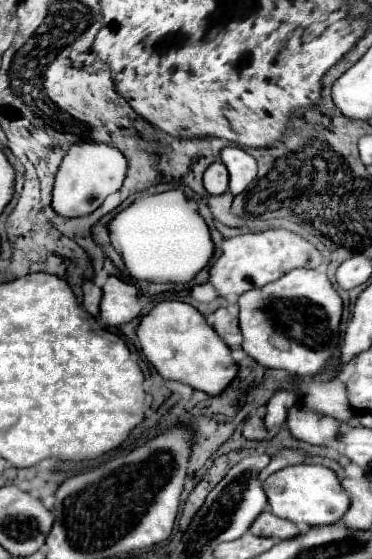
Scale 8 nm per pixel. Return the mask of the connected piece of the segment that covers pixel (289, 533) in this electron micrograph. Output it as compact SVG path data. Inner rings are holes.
M263 512L255 522L253 522L253 528L249 528L251 534L255 536L265 536L265 538L275 538L277 542L281 540L291 540L295 538L295 534L299 536L299 526L289 520L283 520L279 516L275 516L273 512Z

